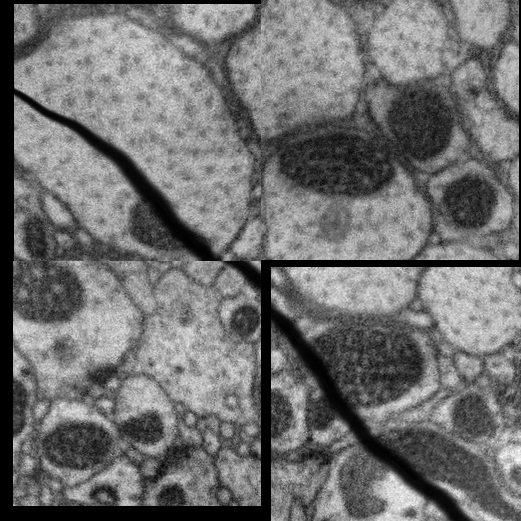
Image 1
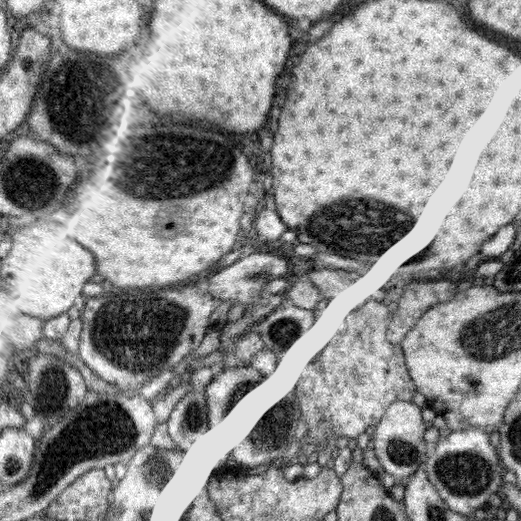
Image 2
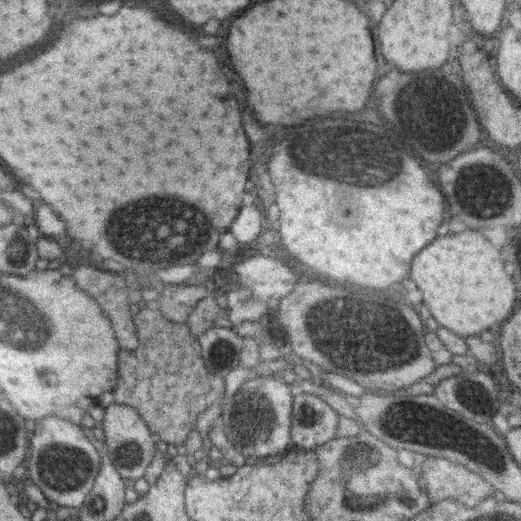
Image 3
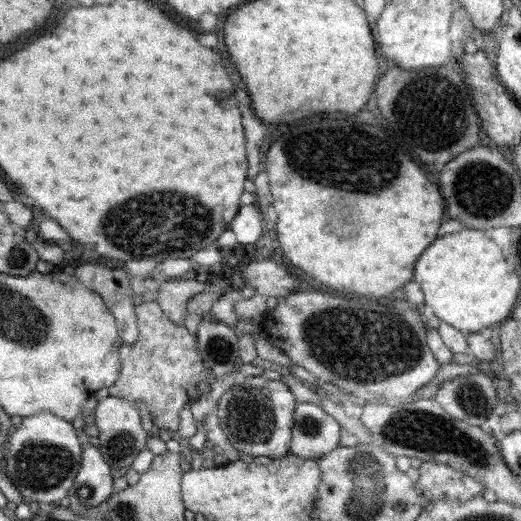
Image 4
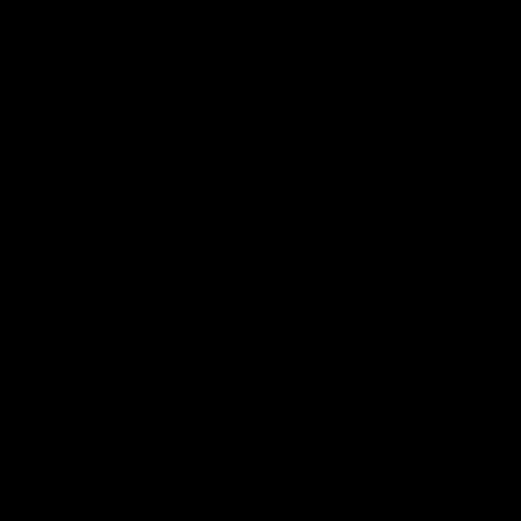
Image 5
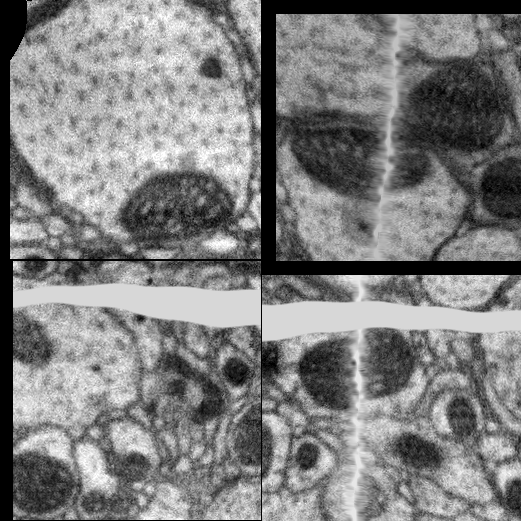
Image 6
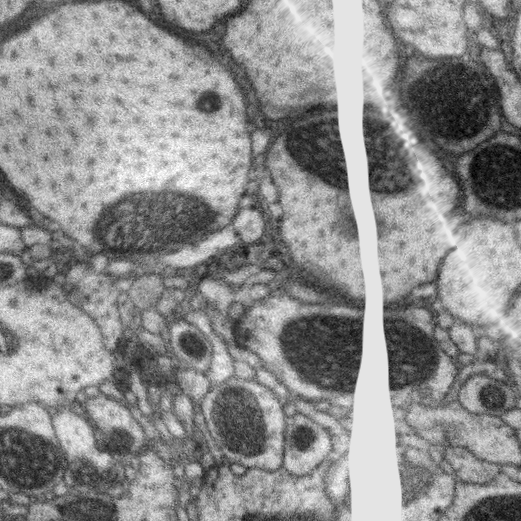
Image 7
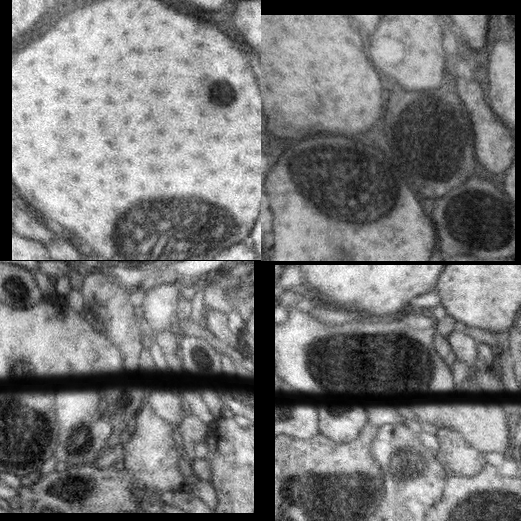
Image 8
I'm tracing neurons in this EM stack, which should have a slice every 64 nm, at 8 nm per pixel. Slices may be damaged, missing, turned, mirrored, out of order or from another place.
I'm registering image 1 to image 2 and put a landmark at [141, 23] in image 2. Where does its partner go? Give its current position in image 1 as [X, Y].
[368, 44]

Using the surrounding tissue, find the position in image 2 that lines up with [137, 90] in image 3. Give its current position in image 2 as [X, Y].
[379, 80]

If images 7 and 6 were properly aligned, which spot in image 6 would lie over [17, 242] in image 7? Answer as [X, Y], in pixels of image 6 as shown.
[46, 236]

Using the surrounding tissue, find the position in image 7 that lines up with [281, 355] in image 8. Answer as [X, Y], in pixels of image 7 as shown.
[256, 331]

